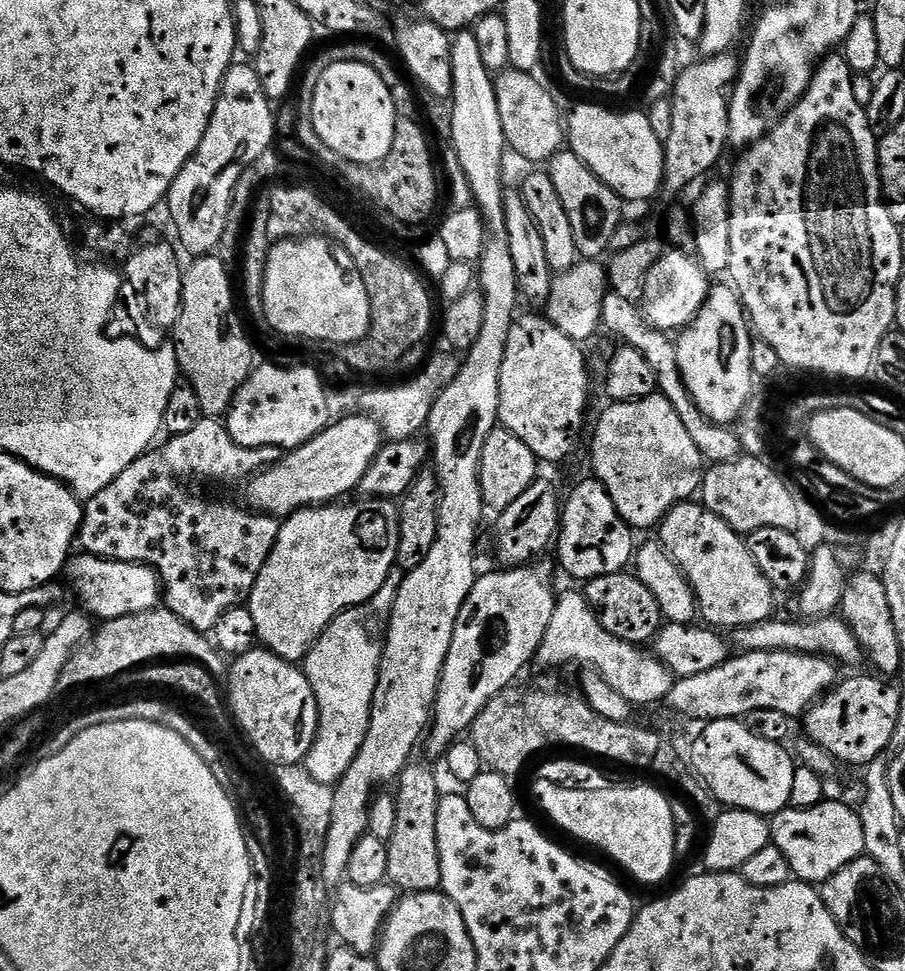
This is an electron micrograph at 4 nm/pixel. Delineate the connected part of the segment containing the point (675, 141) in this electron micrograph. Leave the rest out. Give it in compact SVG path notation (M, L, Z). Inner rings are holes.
M731 51L723 52L719 56L710 56L695 62L677 75L671 85L670 101L673 110L673 130L664 146L664 182L663 191L680 192L687 184L695 182L699 176L704 176L720 160L724 148L729 147L728 140L728 110L730 93L737 83L740 74L741 61L732 57Z

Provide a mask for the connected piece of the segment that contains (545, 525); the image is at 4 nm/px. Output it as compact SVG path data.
M543 478L536 479L530 487L516 498L496 519L496 542L494 551L497 559L507 567L519 567L535 561L559 533L562 502L555 488Z

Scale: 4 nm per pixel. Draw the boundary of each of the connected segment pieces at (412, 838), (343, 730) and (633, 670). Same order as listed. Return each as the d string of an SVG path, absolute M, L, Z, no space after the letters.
M413 763L398 777L400 789L394 792L396 821L388 845L388 880L401 893L434 892L440 888L440 859L436 842L436 806L441 801L436 776L428 768Z
M333 622L325 629L308 649L308 655L302 661L302 671L308 677L308 682L312 687L318 717L317 739L312 741L316 745L316 752L310 762L310 767L316 771L316 776L321 776L326 782L331 782L332 776L337 776L339 780L344 777L366 738L382 655L381 645L377 641L376 644L372 641L371 634L362 625L340 623Z
M579 589L561 592L555 599L556 606L552 618L548 620L543 642L536 652L535 665L548 668L551 664L576 662L586 664L598 670L597 675L614 689L633 707L650 706L665 701L674 685L674 676L662 660L650 656L646 658L637 645L626 643L606 632L596 613L590 607L585 593Z

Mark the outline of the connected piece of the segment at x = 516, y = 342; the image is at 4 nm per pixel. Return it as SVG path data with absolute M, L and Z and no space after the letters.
M540 314L520 316L509 332L501 366L499 423L503 431L530 449L537 461L562 463L575 450L576 439L584 428L584 411L588 408L588 364L580 350L579 343L571 340Z

